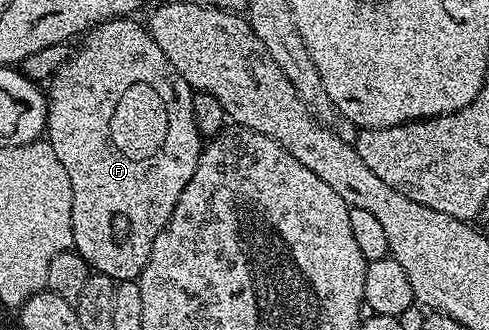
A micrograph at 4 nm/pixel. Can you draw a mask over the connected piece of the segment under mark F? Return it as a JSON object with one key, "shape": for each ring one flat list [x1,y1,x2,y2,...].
{"shape":[[119,18,105,20,97,28,85,33,81,41,82,49,75,51,70,60,64,62,57,73,48,81,48,95,46,98,46,131,48,143,52,150,56,150,56,158,60,158,60,166,68,170,68,182,72,182,72,238,73,251,79,252,90,264,95,272,103,272,112,277,115,282,120,280,137,280,142,275,144,266,150,257,152,242,156,242,156,234,160,234,162,227,170,221,172,210,184,190,188,186,188,178,198,165,198,159,204,147,204,137,198,132,194,117,194,92,190,84,176,74,176,66,164,58,164,50,156,46,156,42,141,23,134,18]]}

